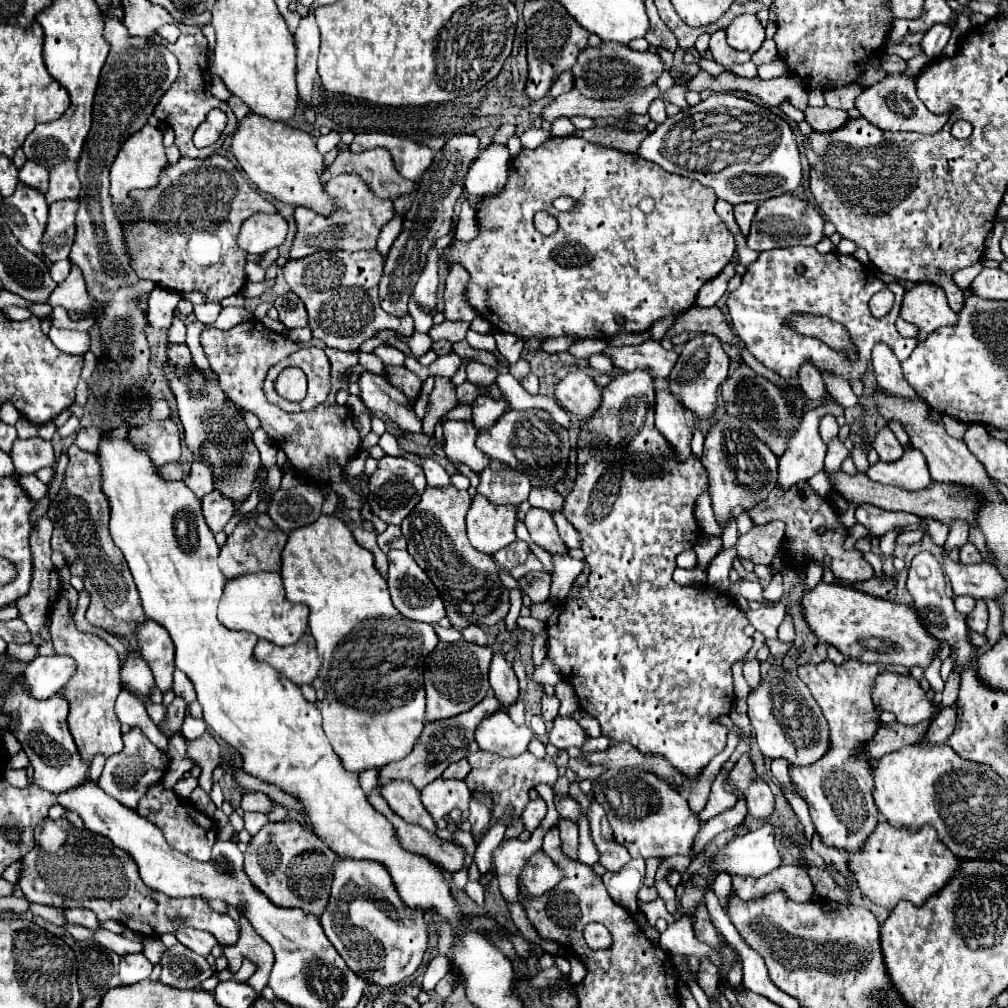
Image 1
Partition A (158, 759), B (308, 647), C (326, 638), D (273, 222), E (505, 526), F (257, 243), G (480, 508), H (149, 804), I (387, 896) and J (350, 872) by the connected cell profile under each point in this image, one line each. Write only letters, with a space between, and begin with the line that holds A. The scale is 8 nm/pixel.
A
B
C
D F
E G
H
I J

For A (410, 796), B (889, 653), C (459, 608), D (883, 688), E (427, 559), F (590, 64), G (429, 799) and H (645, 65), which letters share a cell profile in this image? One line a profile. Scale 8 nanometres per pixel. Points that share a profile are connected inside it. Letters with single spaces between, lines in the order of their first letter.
A
B
C E
D
F H
G

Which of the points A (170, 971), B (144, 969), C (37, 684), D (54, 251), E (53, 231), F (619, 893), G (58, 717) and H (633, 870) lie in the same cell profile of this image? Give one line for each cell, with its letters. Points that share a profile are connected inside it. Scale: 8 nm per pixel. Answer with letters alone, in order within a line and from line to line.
A
B
C
D E
F H
G

